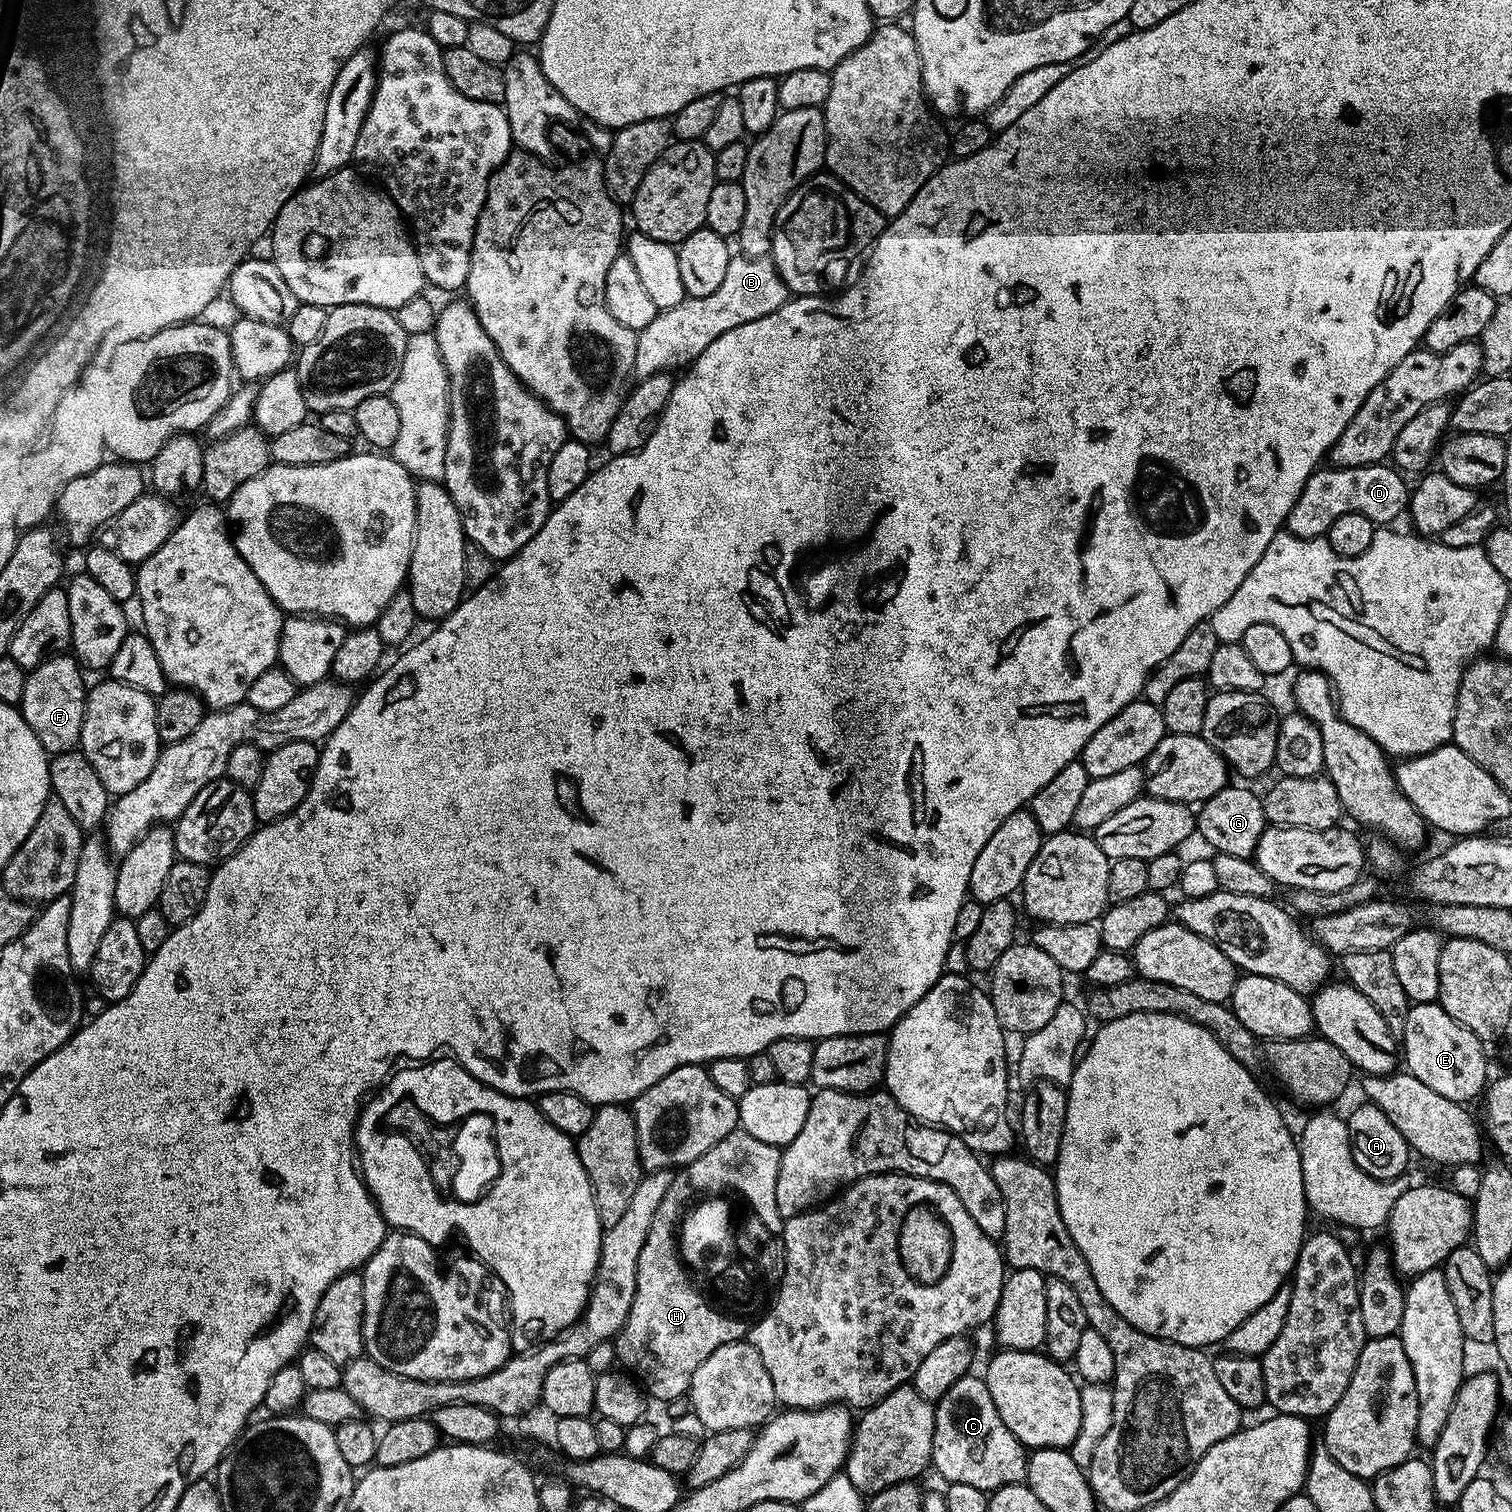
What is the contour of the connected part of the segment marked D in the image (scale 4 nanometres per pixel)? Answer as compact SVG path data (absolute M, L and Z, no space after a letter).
M1381 462L1361 468L1326 468L1313 472L1302 494L1298 494L1298 502L1294 502L1286 521L1287 531L1292 535L1303 540L1323 537L1334 518L1342 518L1342 514L1366 514L1366 518L1373 520L1377 526L1391 525L1391 520L1405 515L1410 488L1404 485L1405 477L1395 467Z

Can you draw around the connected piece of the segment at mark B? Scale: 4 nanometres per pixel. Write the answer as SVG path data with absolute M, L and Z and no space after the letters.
M733 255L730 266L726 266L726 278L722 278L722 286L718 286L714 294L706 294L706 298L688 296L678 302L678 306L657 311L654 322L650 322L646 330L636 333L633 373L643 378L672 368L683 369L700 357L714 338L722 338L722 334L734 330L734 326L774 314L789 296L784 279L768 256Z

